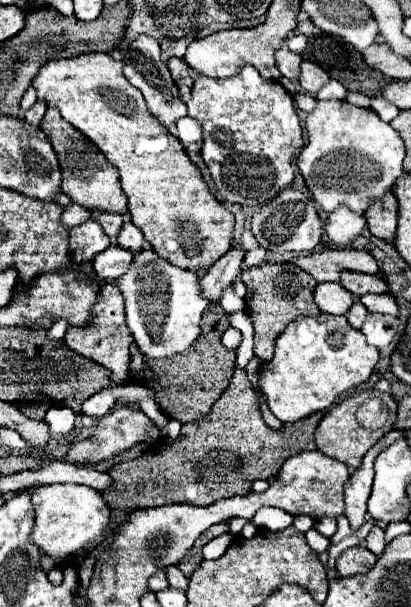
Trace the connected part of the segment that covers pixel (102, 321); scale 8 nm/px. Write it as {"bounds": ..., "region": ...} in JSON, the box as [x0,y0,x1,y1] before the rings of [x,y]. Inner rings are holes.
{"bounds":[63,284,133,382],"region":[[[103,284],[101,292],[99,292],[99,300],[93,306],[91,324],[85,328],[67,328],[67,334],[63,338],[71,350],[109,368],[113,382],[123,382],[129,376],[129,358],[131,358],[129,344],[133,342],[133,338],[131,338],[131,332],[125,324],[123,304],[125,304],[125,300],[123,300],[123,294],[119,292],[119,288],[113,284]]]}

